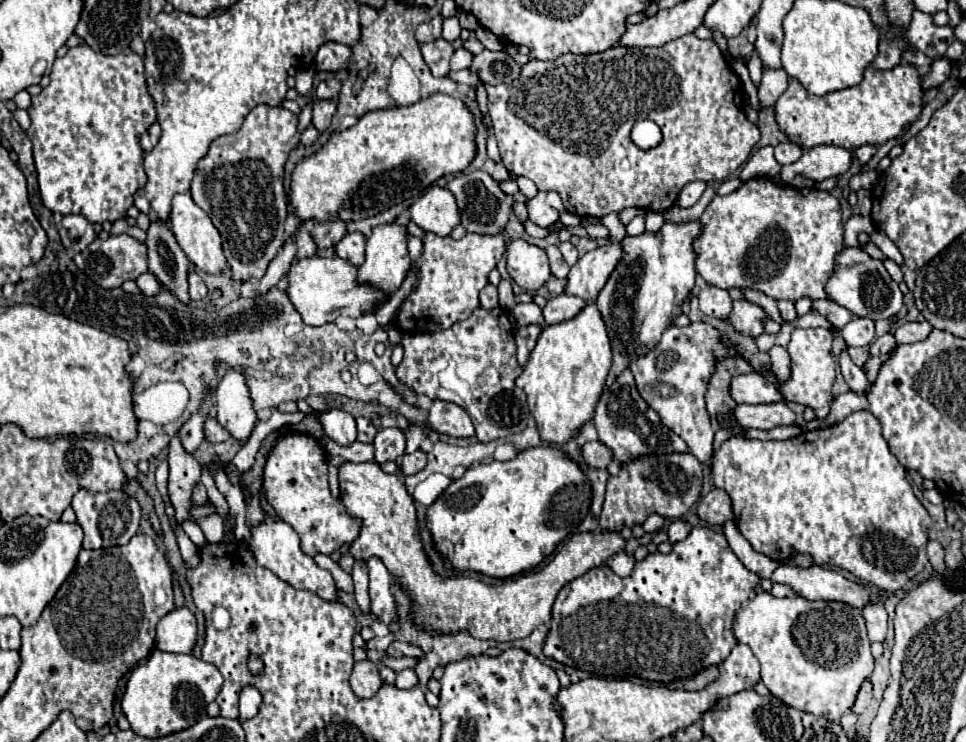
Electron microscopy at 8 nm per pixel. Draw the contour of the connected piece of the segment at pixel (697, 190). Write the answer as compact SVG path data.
M696 180L696 182L686 184L686 186L680 190L680 196L678 196L676 204L678 204L680 208L690 208L690 206L694 206L694 204L700 200L704 188L706 188L706 182L702 182L702 180Z

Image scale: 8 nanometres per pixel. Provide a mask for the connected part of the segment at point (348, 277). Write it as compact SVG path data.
M338 256L334 258L302 258L296 264L292 264L288 272L288 296L296 310L302 314L304 322L310 326L322 326L328 322L334 322L338 316L350 316L360 318L374 308L382 306L388 296L382 290L376 290L376 286L368 286L356 278L358 266L352 266L348 260L342 260Z

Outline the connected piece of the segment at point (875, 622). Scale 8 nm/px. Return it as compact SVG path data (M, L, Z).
M868 604L862 608L862 616L868 626L870 642L884 642L888 630L888 614L880 604Z

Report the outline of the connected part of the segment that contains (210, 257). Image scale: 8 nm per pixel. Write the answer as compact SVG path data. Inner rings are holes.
M176 194L172 200L172 216L170 216L170 230L174 238L178 240L180 248L188 256L188 260L206 274L220 274L224 268L228 268L228 262L222 252L222 238L208 214L194 204L190 194Z

